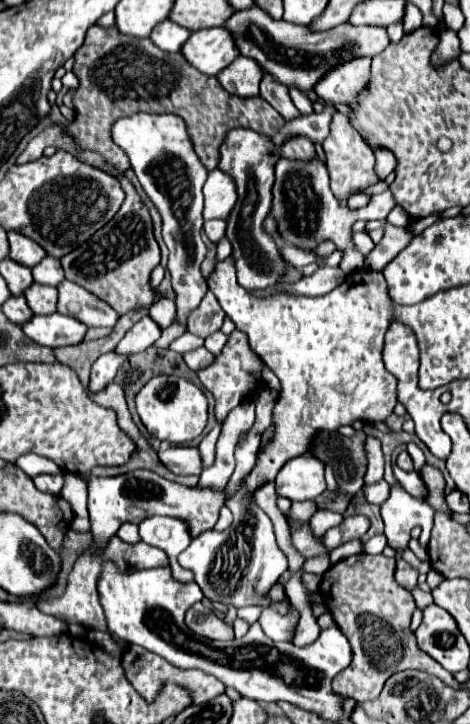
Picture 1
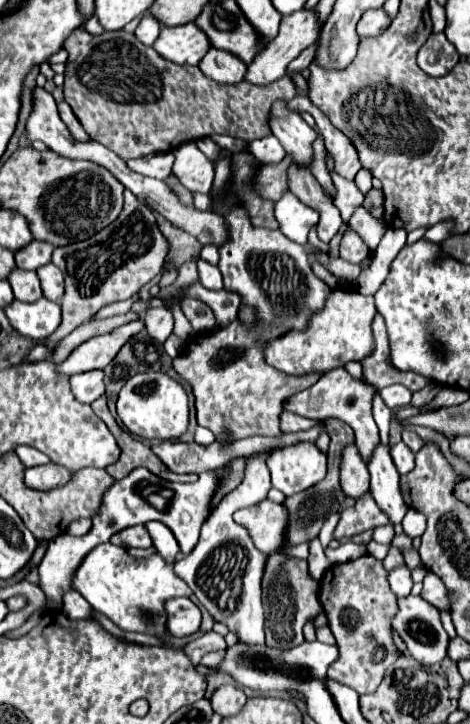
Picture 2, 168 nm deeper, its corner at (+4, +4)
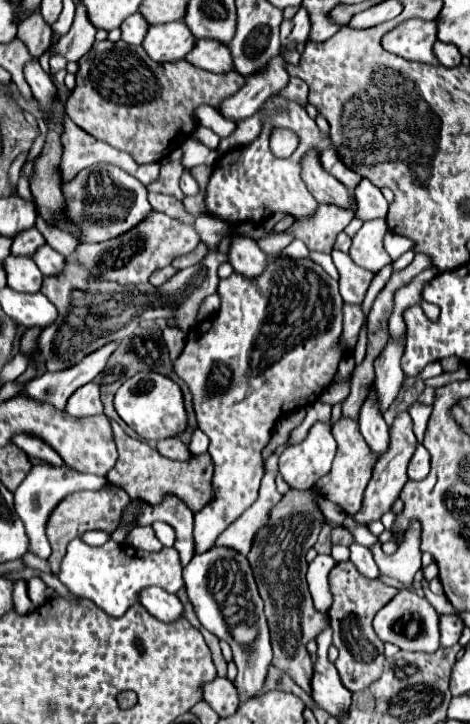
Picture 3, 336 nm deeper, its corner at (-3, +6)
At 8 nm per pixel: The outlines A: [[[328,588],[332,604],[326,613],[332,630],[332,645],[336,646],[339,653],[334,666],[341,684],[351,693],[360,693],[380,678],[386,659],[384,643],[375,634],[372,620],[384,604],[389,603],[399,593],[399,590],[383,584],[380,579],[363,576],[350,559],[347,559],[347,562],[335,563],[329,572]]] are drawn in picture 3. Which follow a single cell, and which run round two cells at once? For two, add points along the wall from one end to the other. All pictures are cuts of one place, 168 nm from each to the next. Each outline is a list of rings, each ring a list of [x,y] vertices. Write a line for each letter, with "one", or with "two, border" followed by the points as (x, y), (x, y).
A: one

